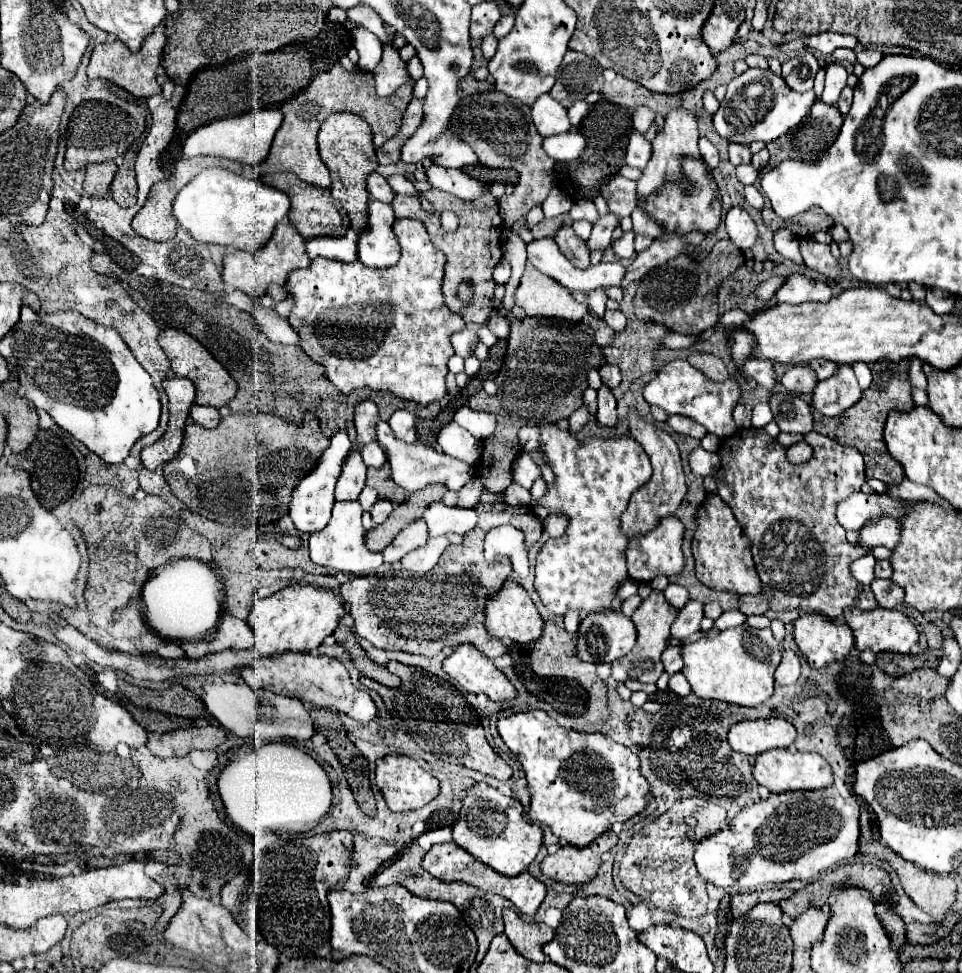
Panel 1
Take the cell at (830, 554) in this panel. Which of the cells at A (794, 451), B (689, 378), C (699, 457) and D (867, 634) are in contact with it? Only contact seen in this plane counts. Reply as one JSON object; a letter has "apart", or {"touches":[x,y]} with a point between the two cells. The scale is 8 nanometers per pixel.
{"A":{"touches":[800,463]},"B":{"touches":[729,435]},"C":{"touches":[718,468]},"D":{"touches":[860,608]}}

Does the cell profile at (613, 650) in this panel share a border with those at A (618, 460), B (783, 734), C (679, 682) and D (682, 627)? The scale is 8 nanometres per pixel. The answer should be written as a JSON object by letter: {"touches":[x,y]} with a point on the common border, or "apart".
{"A":{"touches":[598,610]},"B":"apart","C":"apart","D":"apart"}

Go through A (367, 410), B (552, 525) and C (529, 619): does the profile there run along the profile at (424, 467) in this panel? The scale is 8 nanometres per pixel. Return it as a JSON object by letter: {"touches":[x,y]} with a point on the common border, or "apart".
{"A":{"touches":[375,430]},"B":"apart","C":"apart"}

